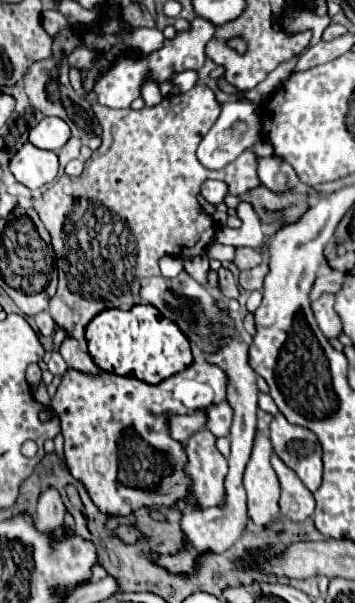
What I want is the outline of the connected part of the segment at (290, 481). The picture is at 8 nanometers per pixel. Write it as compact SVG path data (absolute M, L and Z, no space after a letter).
M275 453L271 457L271 465L281 483L281 501L279 501L281 513L291 521L305 521L307 517L311 517L315 511L315 499L311 491L301 483L293 469L281 463L281 459Z

